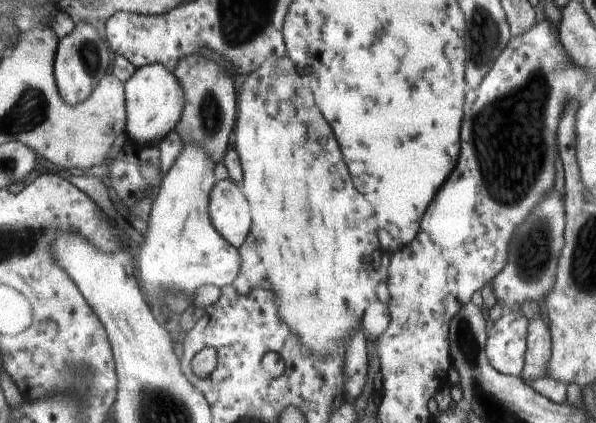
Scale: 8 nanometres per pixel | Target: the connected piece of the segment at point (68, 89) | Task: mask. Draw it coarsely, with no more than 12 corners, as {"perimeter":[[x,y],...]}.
{"perimeter":[[88,21],[61,39],[56,73],[71,106],[87,102],[114,62]]}

